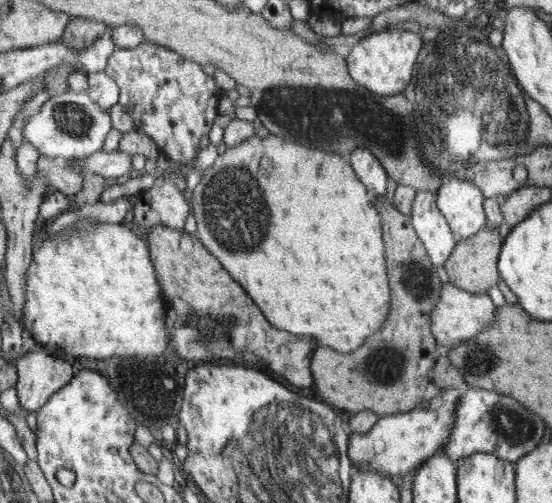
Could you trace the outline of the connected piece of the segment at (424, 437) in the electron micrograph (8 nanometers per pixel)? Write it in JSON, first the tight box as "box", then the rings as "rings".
{"box":[349,388,464,485],"rings":[[[457,388],[445,389],[439,396],[432,395],[428,405],[404,411],[398,414],[385,415],[380,418],[369,433],[350,435],[349,456],[359,470],[368,468],[378,470],[399,485],[401,480],[414,470],[418,470],[428,459],[437,454],[444,454],[451,431],[457,423],[458,402],[464,391]]]}

